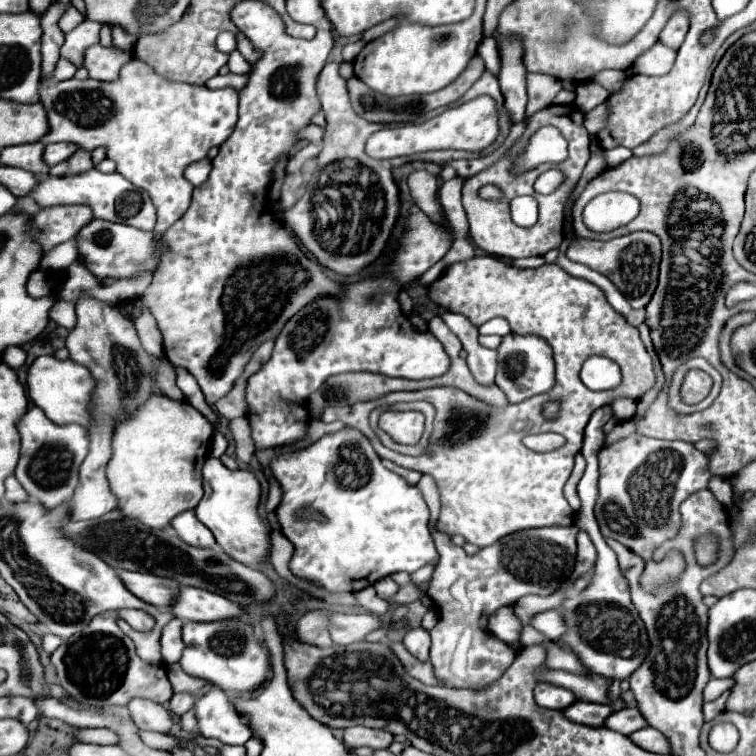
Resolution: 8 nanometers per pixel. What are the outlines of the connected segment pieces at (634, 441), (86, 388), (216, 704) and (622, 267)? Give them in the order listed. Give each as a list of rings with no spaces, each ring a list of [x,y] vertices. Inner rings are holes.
[[[633,433],[627,439],[601,449],[595,519],[603,537],[623,543],[641,559],[651,563],[653,551],[665,541],[675,539],[681,529],[679,505],[691,493],[705,489],[709,479],[709,459],[697,451],[693,443],[663,441]],[[659,517],[663,517],[663,523],[659,523]]]
[[[43,355],[37,357],[27,369],[29,397],[55,423],[83,423],[85,427],[89,427],[91,419],[87,411],[87,401],[91,401],[91,387],[95,385],[91,383],[89,371],[79,367],[77,363],[71,363],[71,359],[59,361],[53,355]]]
[[[211,685],[195,703],[199,727],[203,737],[219,739],[225,745],[245,745],[251,739],[251,729],[243,723],[231,703],[231,695]]]
[[[599,153],[599,155],[593,155],[591,159],[589,159],[589,163],[587,163],[587,167],[585,167],[585,171],[583,171],[583,175],[581,175],[581,179],[579,179],[579,183],[577,183],[577,187],[575,187],[575,191],[573,191],[573,203],[571,206],[571,211],[569,213],[569,216],[567,218],[567,222],[565,222],[565,230],[568,234],[568,236],[571,238],[571,244],[569,245],[567,251],[566,251],[566,256],[571,259],[571,261],[577,261],[577,263],[583,263],[583,265],[587,265],[589,269],[593,269],[593,271],[599,271],[599,273],[603,273],[625,297],[627,297],[627,301],[631,303],[631,307],[633,309],[641,309],[641,307],[645,307],[649,301],[651,301],[651,297],[653,297],[653,291],[655,291],[655,287],[657,287],[657,275],[659,275],[659,261],[661,261],[661,241],[659,241],[659,237],[657,235],[653,235],[653,233],[647,233],[647,231],[635,231],[635,233],[629,233],[629,235],[623,235],[623,237],[617,237],[617,239],[611,239],[611,241],[598,241],[598,240],[587,240],[587,239],[579,239],[575,236],[573,229],[572,229],[572,208],[574,205],[574,202],[577,200],[577,197],[579,197],[579,193],[585,189],[585,185],[593,179],[593,177],[597,177],[601,171],[605,171],[605,163],[603,163],[603,155]]]

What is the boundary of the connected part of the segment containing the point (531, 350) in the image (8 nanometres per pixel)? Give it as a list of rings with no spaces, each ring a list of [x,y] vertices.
[[[507,335],[503,337],[499,351],[499,367],[497,367],[497,387],[507,395],[509,403],[521,403],[531,395],[549,391],[555,383],[555,363],[551,359],[551,349],[543,339],[529,335]]]

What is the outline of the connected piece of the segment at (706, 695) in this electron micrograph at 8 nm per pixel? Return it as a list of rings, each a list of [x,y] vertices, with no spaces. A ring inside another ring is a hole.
[[[711,679],[705,689],[703,689],[703,699],[705,701],[713,701],[717,699],[723,691],[727,691],[731,687],[731,681],[729,679]]]

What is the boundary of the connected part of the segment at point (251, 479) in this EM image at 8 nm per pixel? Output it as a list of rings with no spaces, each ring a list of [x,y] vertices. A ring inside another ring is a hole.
[[[209,457],[203,467],[203,489],[205,495],[195,507],[197,519],[211,529],[215,541],[221,545],[223,551],[227,551],[227,555],[231,555],[231,559],[255,569],[261,567],[271,551],[271,541],[269,525],[257,513],[261,497],[261,485],[257,477],[251,471],[229,471],[219,459]]]

